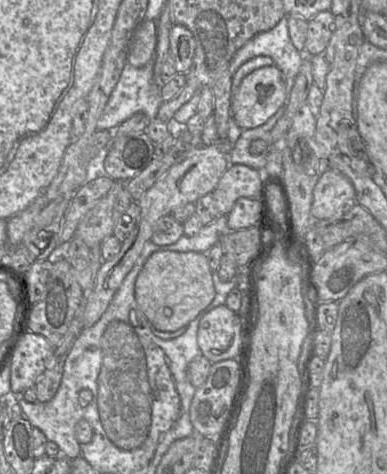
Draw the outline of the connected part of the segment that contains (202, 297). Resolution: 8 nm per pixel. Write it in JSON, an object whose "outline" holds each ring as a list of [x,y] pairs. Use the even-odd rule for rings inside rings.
{"outline":[[[154,252],[137,276],[134,295],[139,309],[156,330],[174,332],[187,326],[216,295],[206,253]]]}

